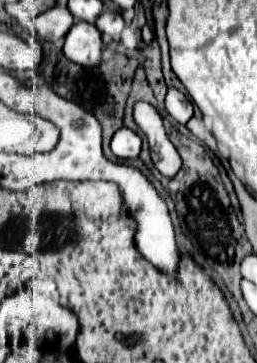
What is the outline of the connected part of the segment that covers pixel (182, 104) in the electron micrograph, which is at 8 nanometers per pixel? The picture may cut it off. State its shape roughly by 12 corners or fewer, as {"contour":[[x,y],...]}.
{"contour":[[168,89],[166,111],[178,123],[188,123],[192,101]]}

